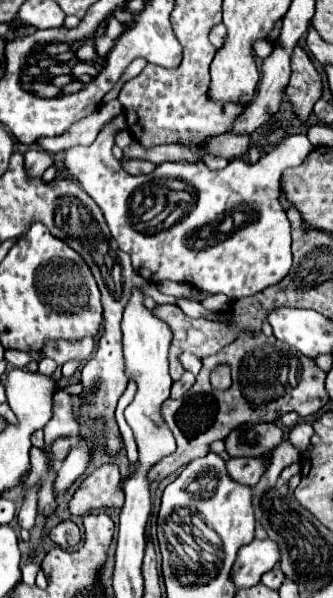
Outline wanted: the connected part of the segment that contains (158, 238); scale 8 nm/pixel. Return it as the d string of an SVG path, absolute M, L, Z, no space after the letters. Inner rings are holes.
M123 115L105 123L97 139L89 147L71 147L65 155L65 167L81 183L81 187L93 197L101 207L105 221L111 229L113 239L119 249L129 253L133 269L137 275L149 283L177 281L191 283L207 293L225 293L231 299L241 299L263 291L279 283L291 269L291 227L287 213L281 205L281 173L287 167L301 165L309 151L313 151L307 135L291 135L279 143L271 153L261 157L257 163L247 163L243 159L231 159L229 165L221 171L209 169L205 163L171 163L165 161L157 165L149 175L129 175L121 163L111 155L115 129L125 127ZM167 181L183 181L191 197L185 197L185 191L169 189Z

